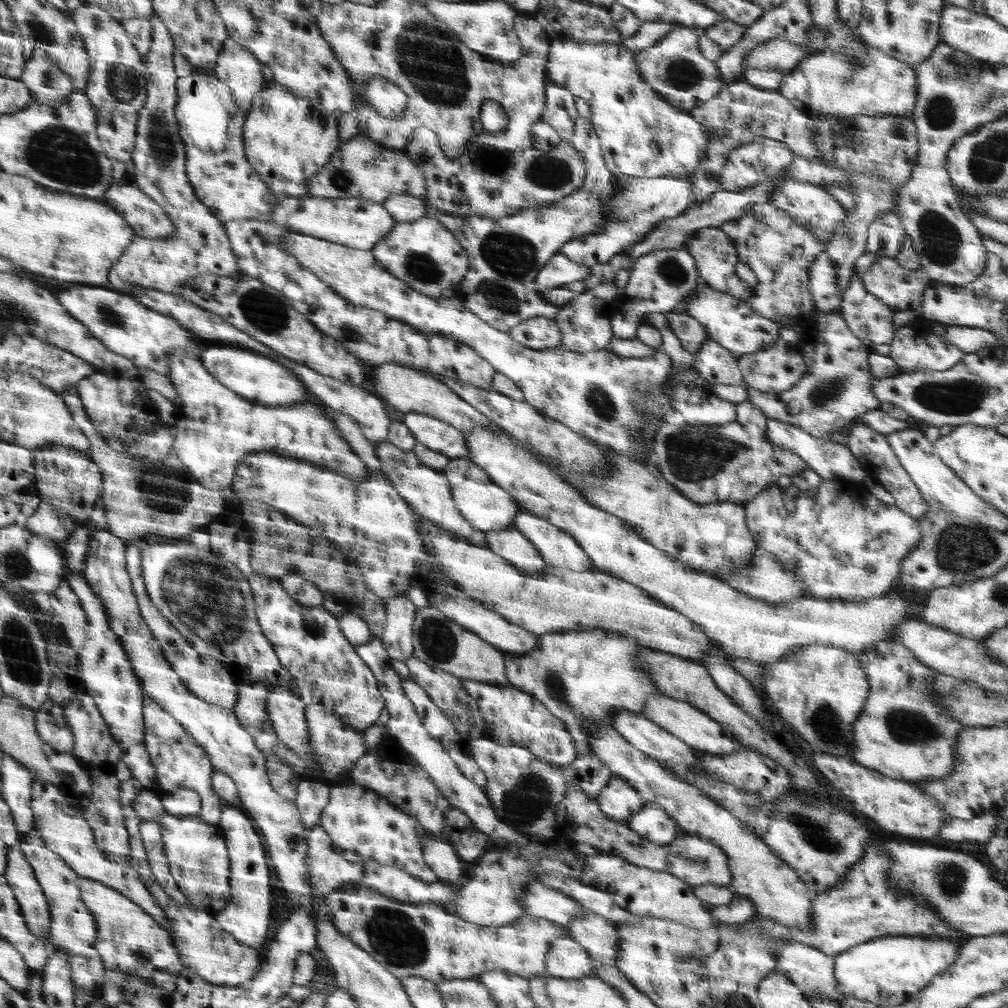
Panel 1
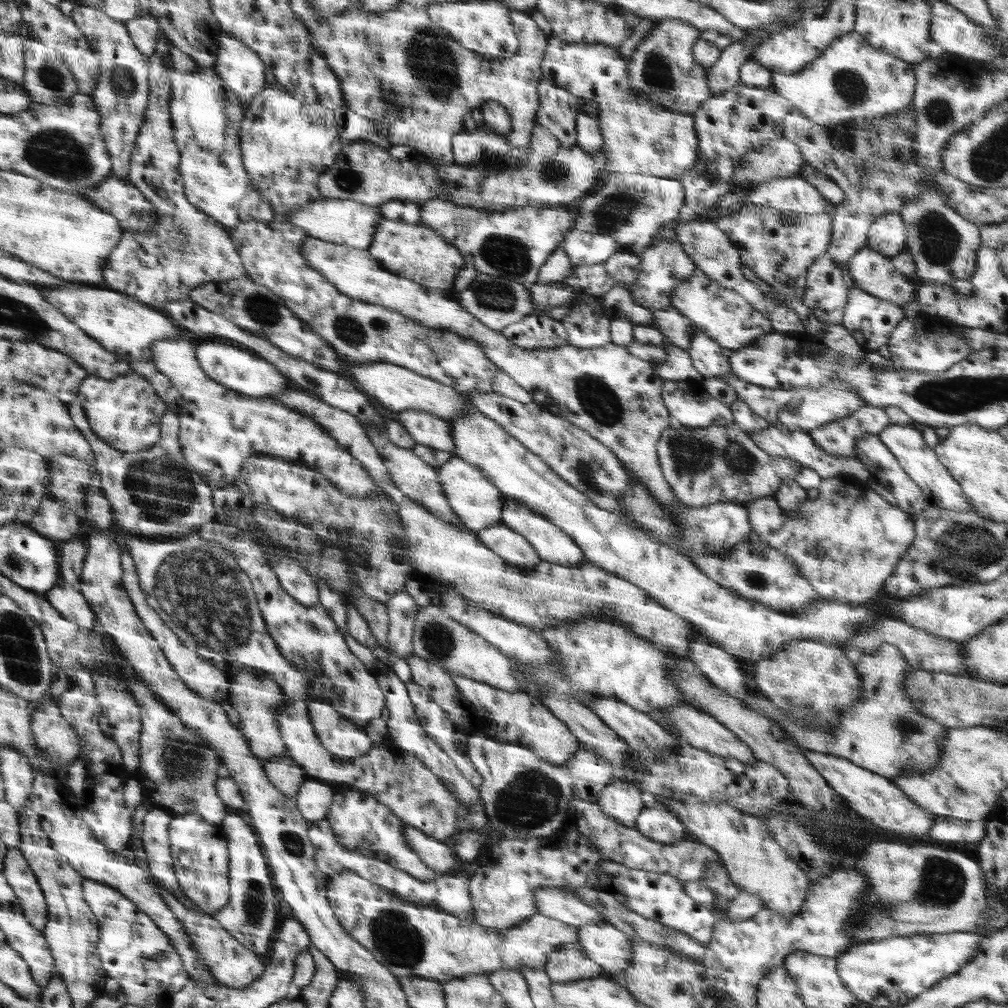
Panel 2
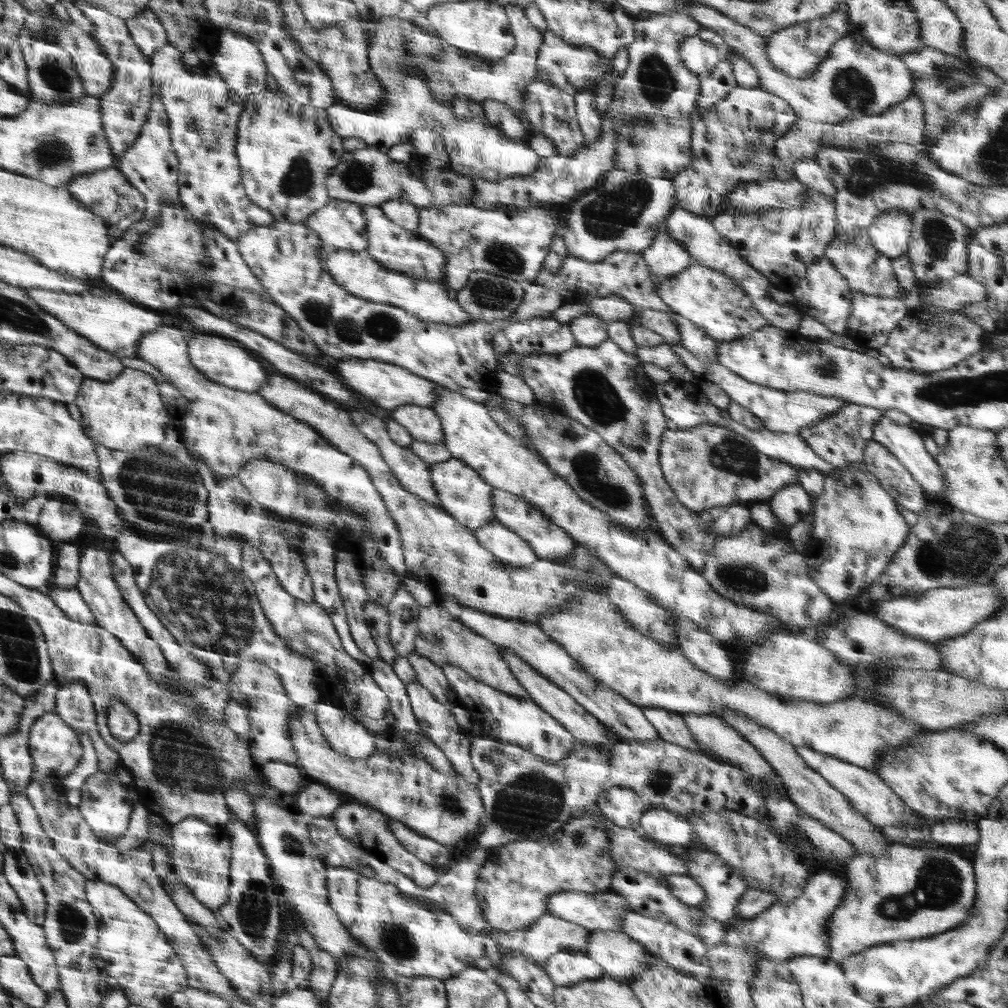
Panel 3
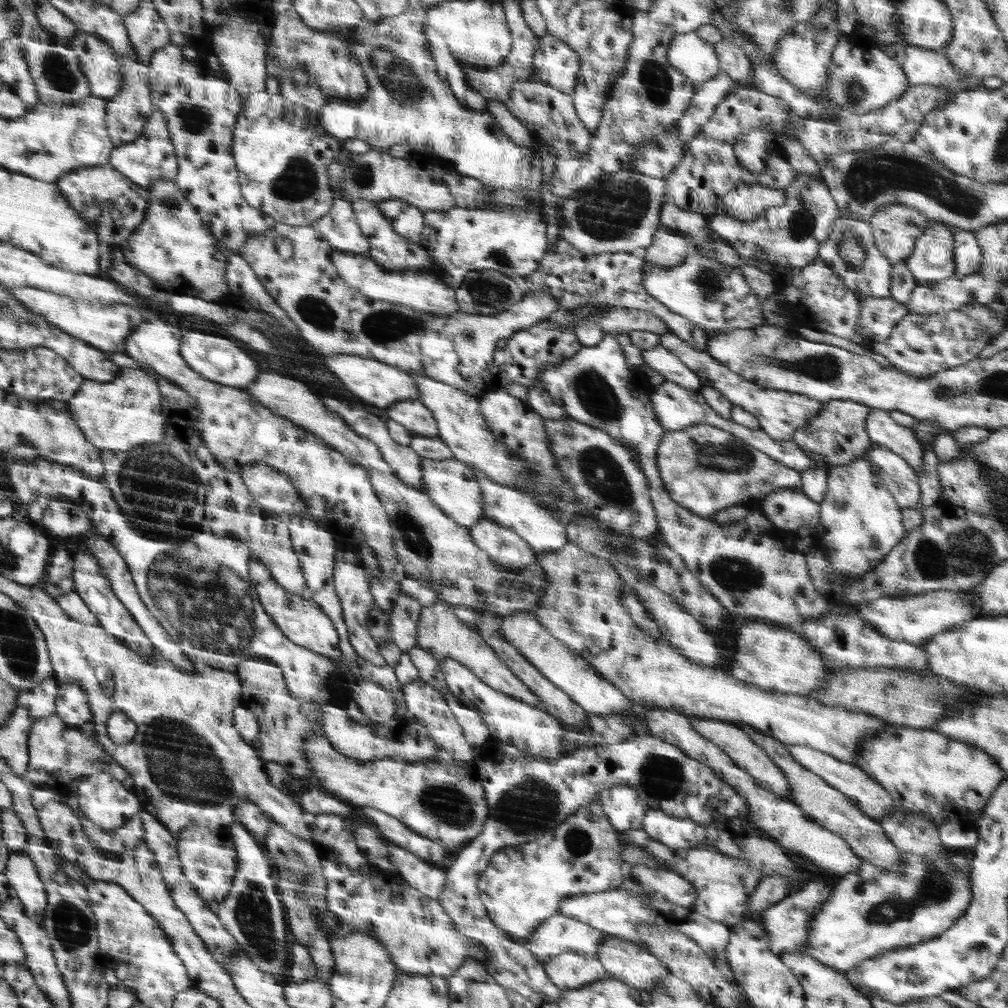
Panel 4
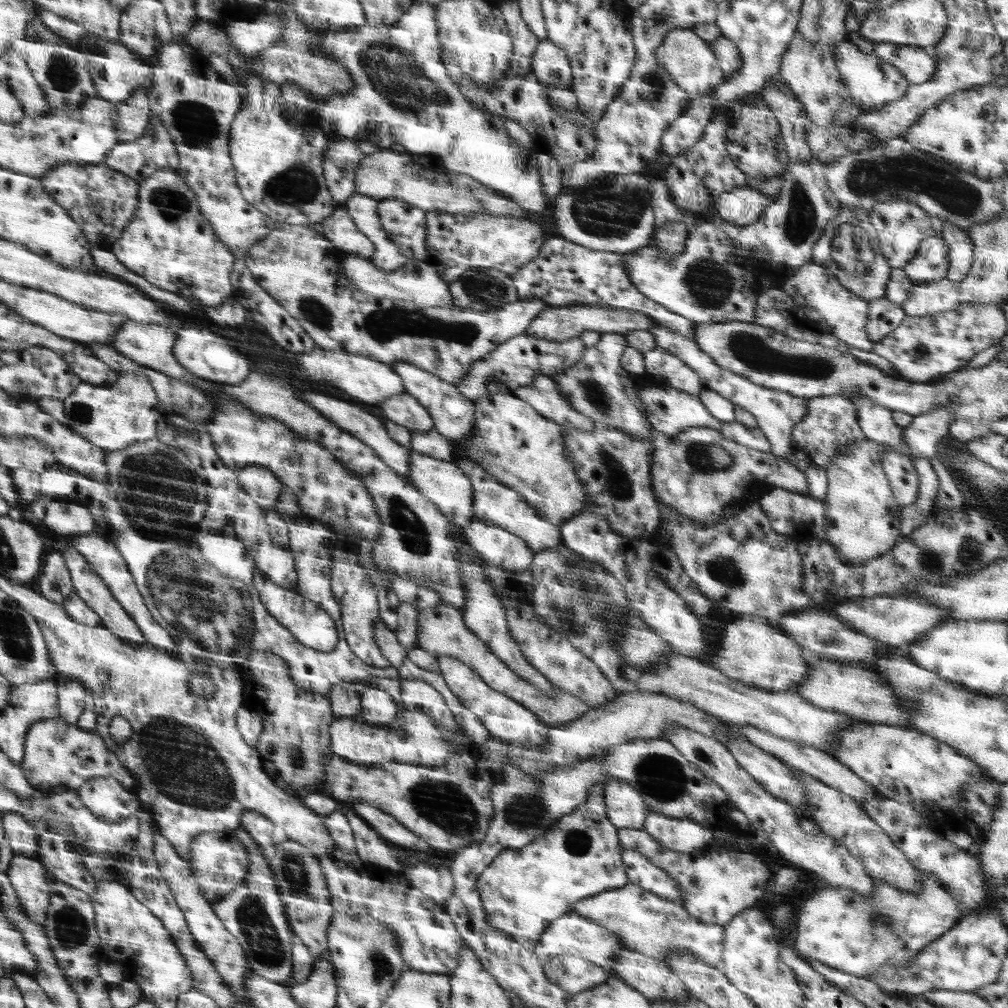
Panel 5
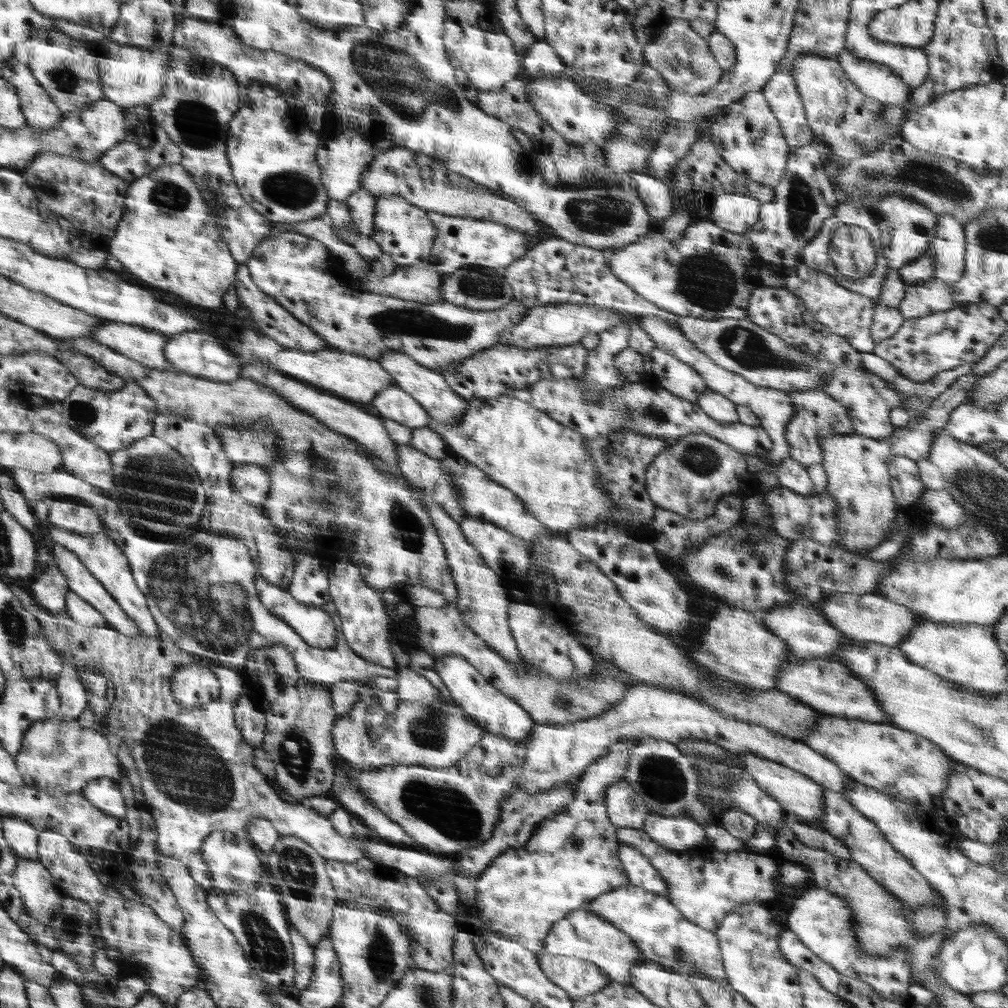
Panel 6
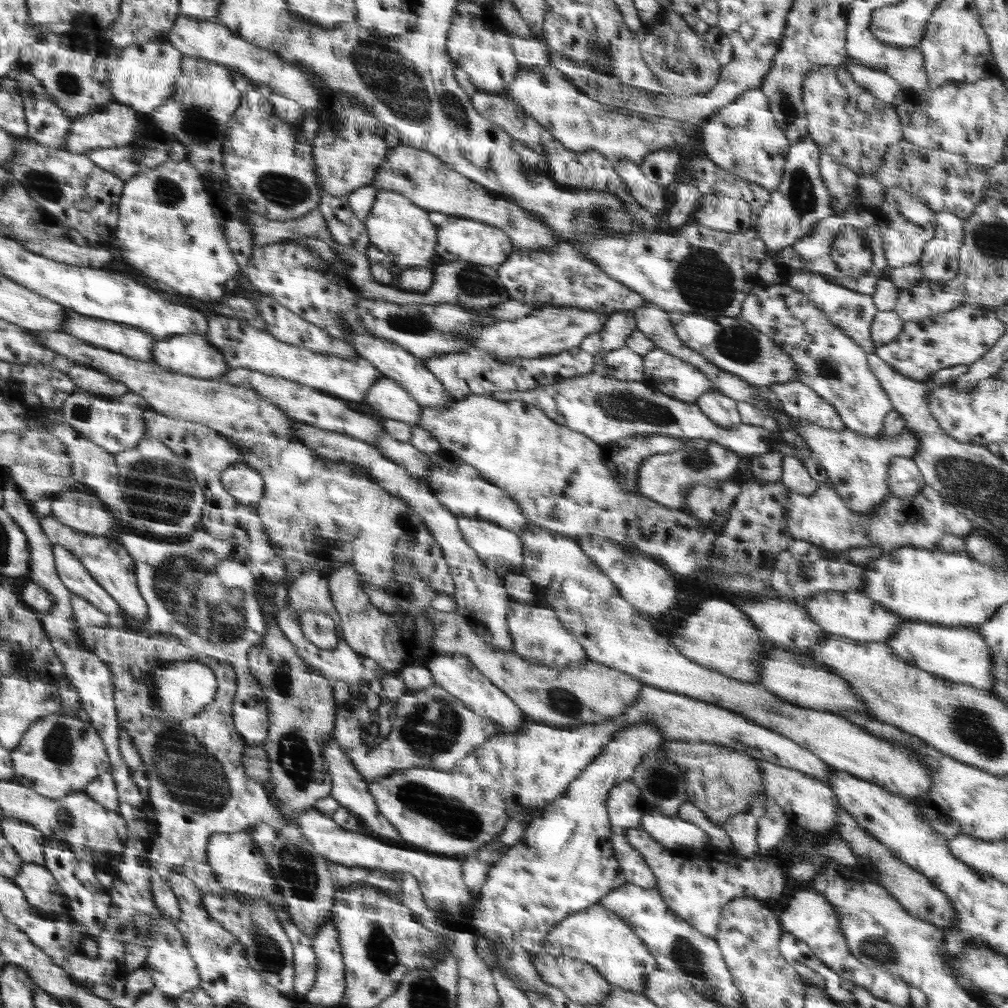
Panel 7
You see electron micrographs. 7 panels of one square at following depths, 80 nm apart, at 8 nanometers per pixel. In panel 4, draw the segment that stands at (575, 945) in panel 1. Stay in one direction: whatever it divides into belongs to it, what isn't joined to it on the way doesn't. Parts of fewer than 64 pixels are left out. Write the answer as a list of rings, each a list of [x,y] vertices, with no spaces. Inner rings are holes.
[[[574,951],[544,961],[543,967],[550,981],[561,991],[580,989],[609,978],[605,966],[597,958]]]

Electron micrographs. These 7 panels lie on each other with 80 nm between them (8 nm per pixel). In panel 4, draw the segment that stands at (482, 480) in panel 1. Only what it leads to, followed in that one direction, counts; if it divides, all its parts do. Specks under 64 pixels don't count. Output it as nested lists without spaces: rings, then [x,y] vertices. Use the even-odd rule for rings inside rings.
[[[421,457],[421,471],[424,492],[440,507],[446,515],[462,527],[470,528],[485,518],[485,492],[473,473],[473,467],[454,458],[448,460],[430,460]]]

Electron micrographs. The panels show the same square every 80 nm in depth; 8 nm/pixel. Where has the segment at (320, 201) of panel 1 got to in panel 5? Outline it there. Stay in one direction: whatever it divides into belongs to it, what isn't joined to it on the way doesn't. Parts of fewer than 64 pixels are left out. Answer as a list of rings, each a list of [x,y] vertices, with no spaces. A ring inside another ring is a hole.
[[[337,202],[329,218],[320,226],[326,238],[341,250],[369,260],[376,252],[373,241],[358,230],[345,203]]]

